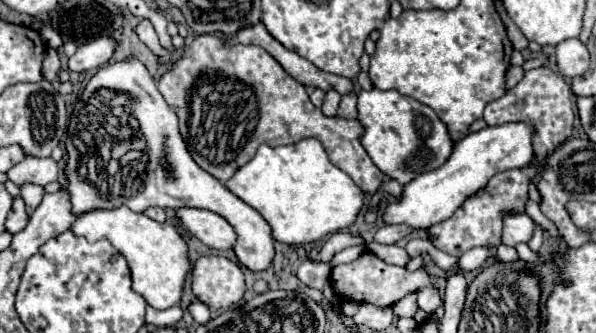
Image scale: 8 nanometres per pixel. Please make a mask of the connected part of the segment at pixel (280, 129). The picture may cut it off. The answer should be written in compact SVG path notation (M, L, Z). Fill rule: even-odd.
M198 35L184 49L184 55L178 61L174 61L170 69L160 77L158 89L164 95L170 109L180 119L180 133L192 159L222 183L228 181L236 173L236 169L246 165L262 143L292 145L298 143L300 139L316 137L322 141L322 147L328 153L330 161L338 169L346 171L364 193L374 195L382 185L382 171L372 163L372 159L360 145L360 135L364 133L360 121L344 117L324 117L324 113L318 107L314 107L312 101L308 99L304 85L288 77L282 65L266 49L258 45L226 47L224 41L216 35Z

